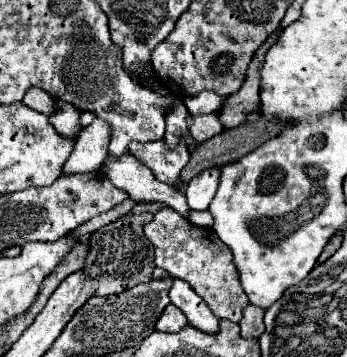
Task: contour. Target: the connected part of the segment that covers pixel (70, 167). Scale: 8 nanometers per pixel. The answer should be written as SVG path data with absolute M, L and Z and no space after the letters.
M95 118L77 136L75 150L63 166L63 172L91 172L99 170L107 156L107 144L111 140L109 122Z

